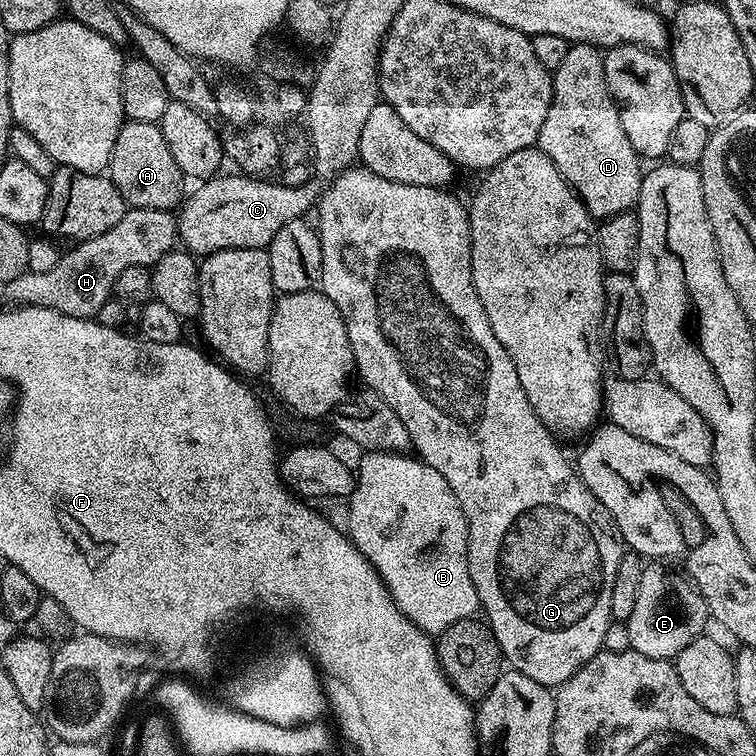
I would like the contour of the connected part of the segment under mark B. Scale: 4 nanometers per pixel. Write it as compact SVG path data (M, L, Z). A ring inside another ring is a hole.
M364 452L361 457L356 488L346 500L346 514L352 517L352 529L346 535L384 580L395 611L425 634L439 634L454 622L473 619L481 607L468 565L468 519L446 478L412 454Z

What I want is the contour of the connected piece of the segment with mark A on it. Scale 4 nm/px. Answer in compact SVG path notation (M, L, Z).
M128 120L121 126L112 151L110 178L122 194L125 205L134 208L172 210L186 196L186 188L184 192L186 178L182 170L178 170L178 162L174 162L170 154L170 146L166 146L166 138L162 138L159 124Z

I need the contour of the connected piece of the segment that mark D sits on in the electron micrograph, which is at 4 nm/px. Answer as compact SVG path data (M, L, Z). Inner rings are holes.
M572 44L562 66L552 73L552 101L546 122L542 122L538 147L558 166L562 178L597 221L633 211L639 205L642 160L622 130L620 109L606 82L604 52L596 45Z

